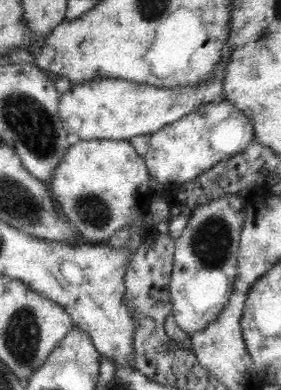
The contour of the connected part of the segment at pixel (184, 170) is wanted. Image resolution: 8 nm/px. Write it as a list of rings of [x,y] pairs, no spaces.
[[[228,101],[207,103],[151,134],[144,159],[150,175],[158,184],[185,184],[217,162],[245,150],[253,140],[253,123],[242,110]]]

